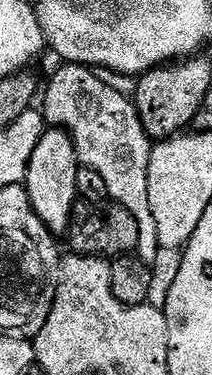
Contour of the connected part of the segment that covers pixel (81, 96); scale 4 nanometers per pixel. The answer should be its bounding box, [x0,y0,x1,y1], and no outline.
[43,63,159,262]

